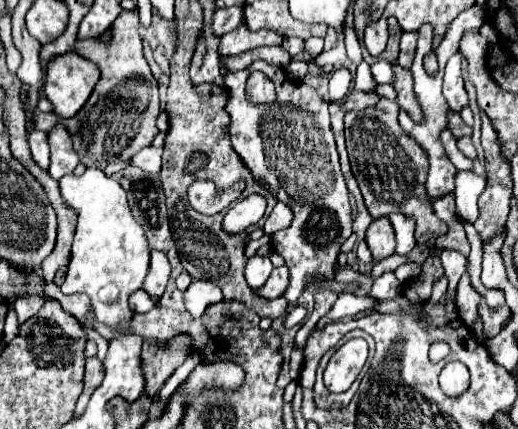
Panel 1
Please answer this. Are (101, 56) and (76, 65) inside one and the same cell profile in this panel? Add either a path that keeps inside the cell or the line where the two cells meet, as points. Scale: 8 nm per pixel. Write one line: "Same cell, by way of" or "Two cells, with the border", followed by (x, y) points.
Two cells, with the border (53, 111), (58, 116), (64, 118), (74, 116), (88, 101), (90, 94), (100, 79), (101, 72), (98, 66), (74, 51)

